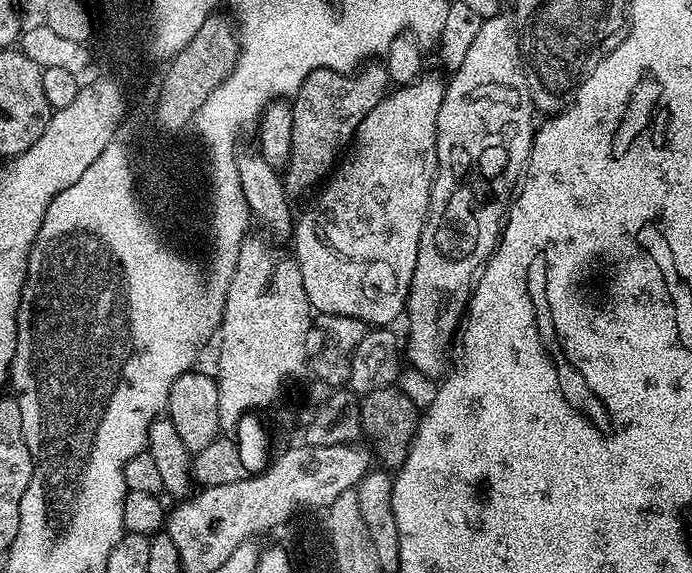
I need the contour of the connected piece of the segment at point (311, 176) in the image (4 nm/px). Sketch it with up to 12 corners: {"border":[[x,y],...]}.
{"border":[[319,68],[290,100],[289,197],[311,193],[389,91],[388,69]]}

